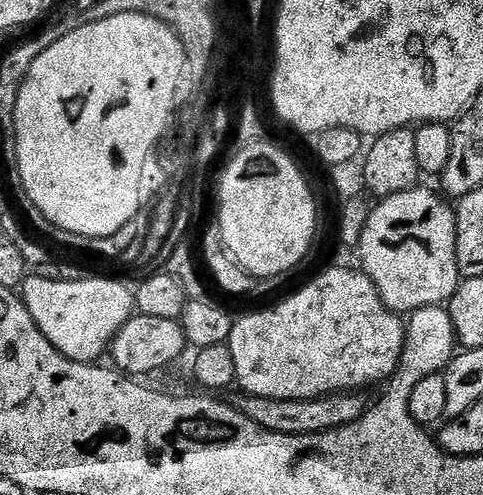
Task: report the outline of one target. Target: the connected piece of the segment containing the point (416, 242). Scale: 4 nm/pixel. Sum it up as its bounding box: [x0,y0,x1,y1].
[357,187,461,315]

